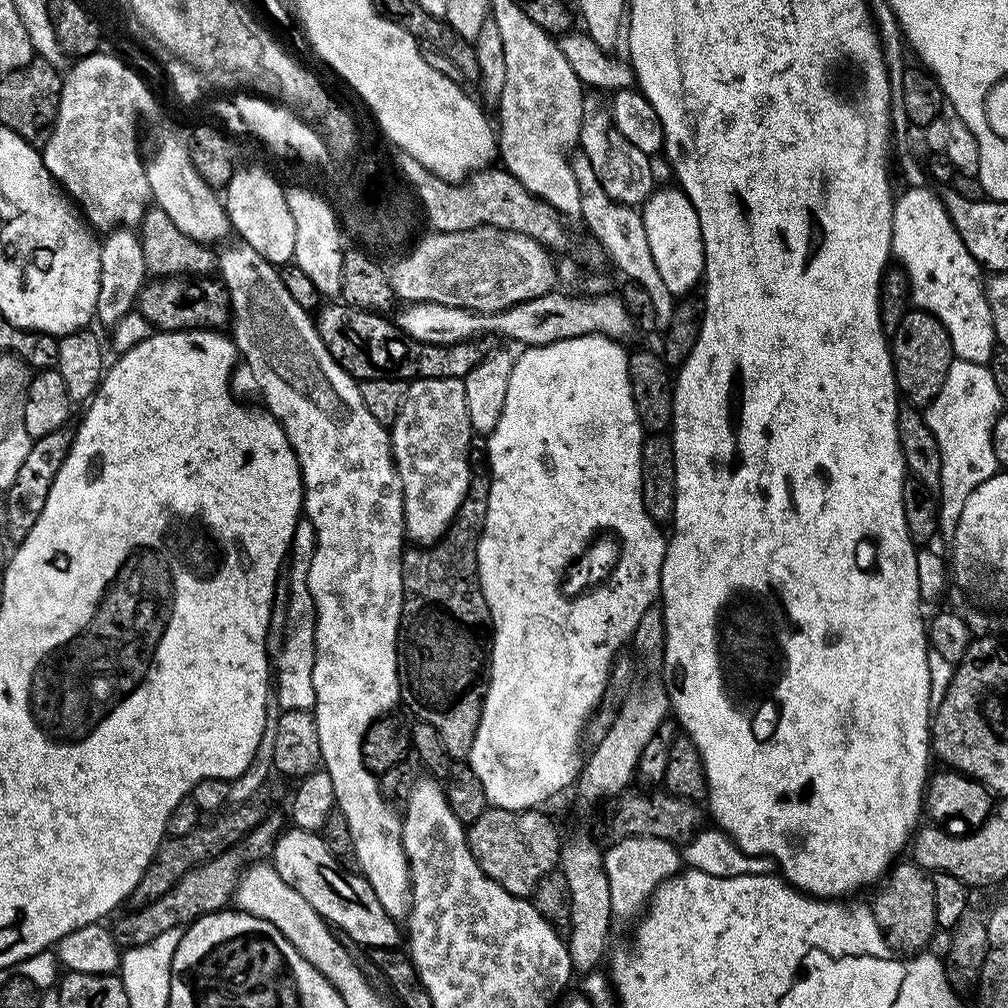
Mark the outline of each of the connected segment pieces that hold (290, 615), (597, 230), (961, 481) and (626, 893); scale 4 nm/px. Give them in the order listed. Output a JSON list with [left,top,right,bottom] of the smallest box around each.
[[274,518,316,712],[571,154,674,326],[923,359,1001,538],[604,836,682,917]]

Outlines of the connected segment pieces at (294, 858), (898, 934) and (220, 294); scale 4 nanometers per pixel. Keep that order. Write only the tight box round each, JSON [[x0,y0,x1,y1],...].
[[270,826,402,950],[870,862,938,954],[134,276,232,332]]

